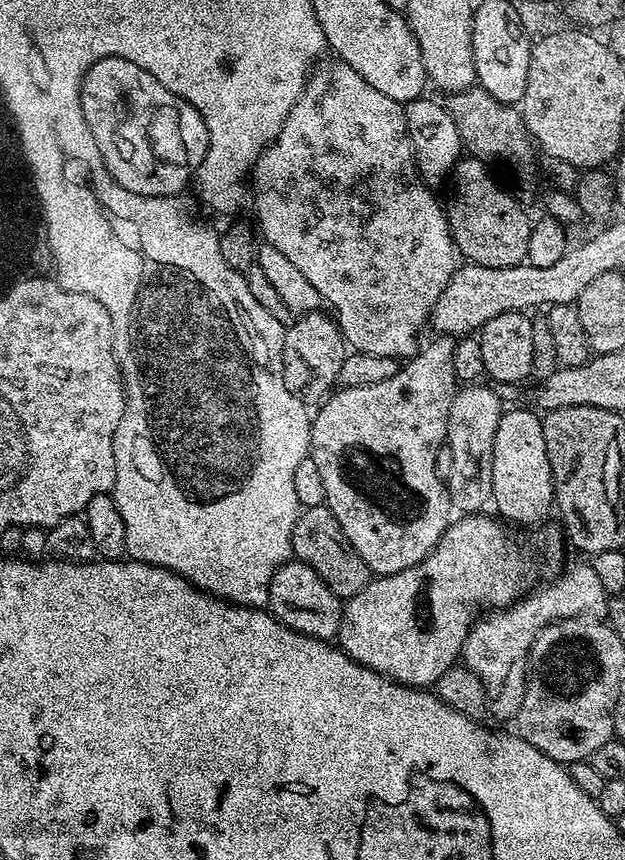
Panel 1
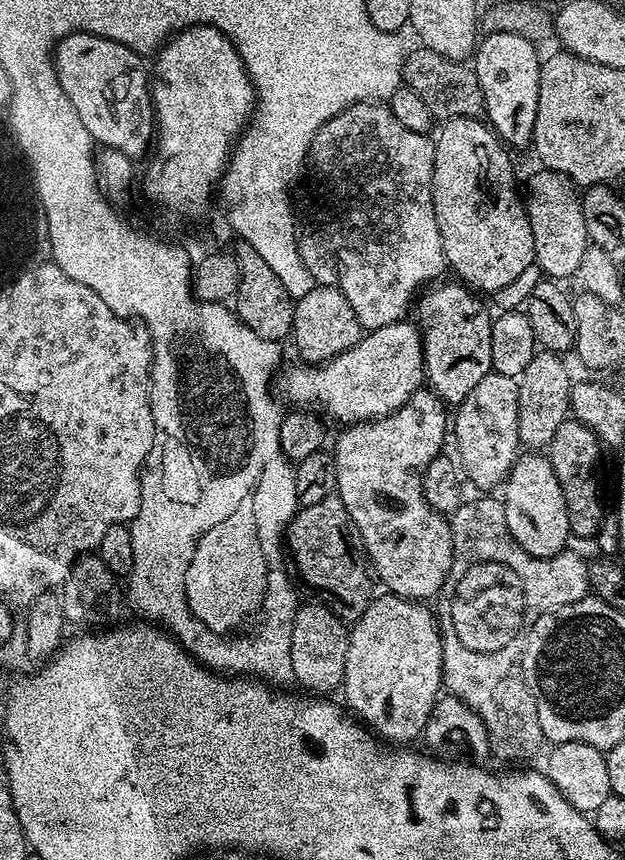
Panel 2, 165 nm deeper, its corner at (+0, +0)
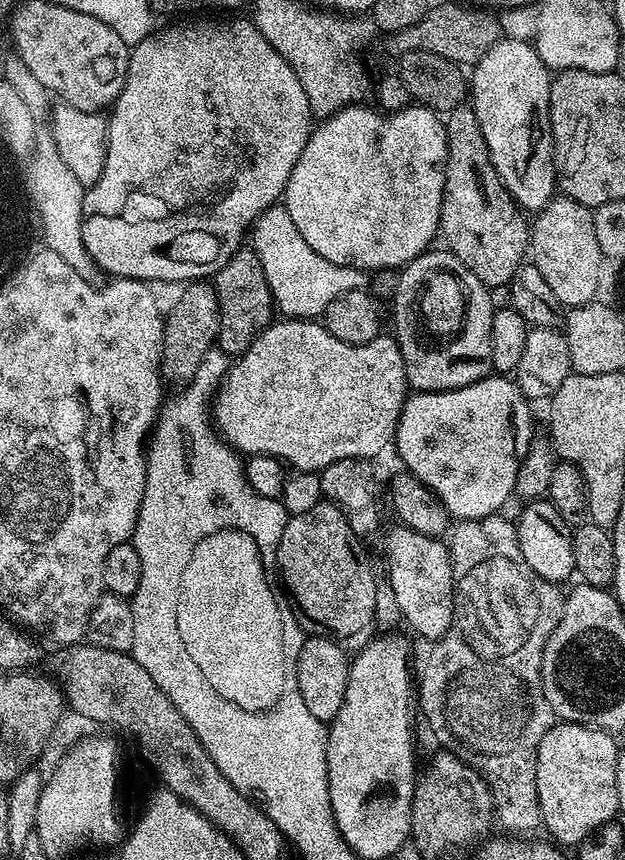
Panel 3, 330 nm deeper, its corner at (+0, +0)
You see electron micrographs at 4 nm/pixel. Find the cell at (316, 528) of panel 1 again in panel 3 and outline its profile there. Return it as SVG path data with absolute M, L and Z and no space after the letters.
M321 502L319 504L315 504L315 506L311 508L311 510L306 510L306 514L298 514L297 516L289 516L288 521L286 522L286 526L282 530L282 538L278 542L278 550L276 551L276 572L278 573L279 583L282 585L282 588L283 588L282 583L284 583L284 588L286 591L288 591L289 598L292 599L292 605L290 604L290 611L292 615L295 616L297 622L299 622L300 627L304 629L305 633L308 633L314 636L327 636L329 638L341 638L340 636L356 636L359 634L359 632L366 631L368 627L370 626L373 627L373 624L375 621L375 600L376 600L375 582L376 582L377 573L375 571L372 572L372 564L370 561L368 561L367 554L364 553L363 546L365 545L362 543L362 540L353 535L353 531L351 529L352 526L354 525L353 521L351 519L350 520L347 520L347 519L349 519L349 517L346 515L345 510L340 508L339 505L331 503L331 502Z

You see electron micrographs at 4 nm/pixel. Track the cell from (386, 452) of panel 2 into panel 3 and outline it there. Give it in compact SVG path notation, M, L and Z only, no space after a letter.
M403 526L388 532L387 580L394 588L403 623L409 624L428 642L435 642L446 634L452 622L453 592L452 566L449 545L443 539L416 533Z

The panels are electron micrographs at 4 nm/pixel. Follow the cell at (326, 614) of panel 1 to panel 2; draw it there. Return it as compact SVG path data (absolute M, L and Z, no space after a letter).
M301 603L297 607L290 634L290 662L295 683L304 687L301 689L312 694L332 694L328 692L343 685L349 631L349 625L322 603Z

